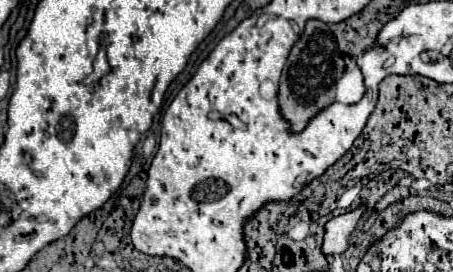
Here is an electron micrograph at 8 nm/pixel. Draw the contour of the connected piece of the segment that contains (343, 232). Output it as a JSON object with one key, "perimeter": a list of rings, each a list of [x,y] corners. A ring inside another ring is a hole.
{"perimeter":[[[358,207],[356,211],[348,211],[340,217],[332,217],[326,223],[326,235],[324,235],[324,245],[322,245],[322,251],[326,255],[340,255],[346,251],[348,237],[354,231],[362,213],[364,213],[364,207]]]}

